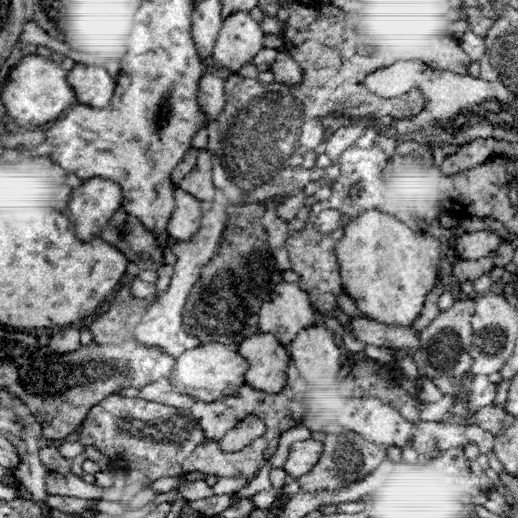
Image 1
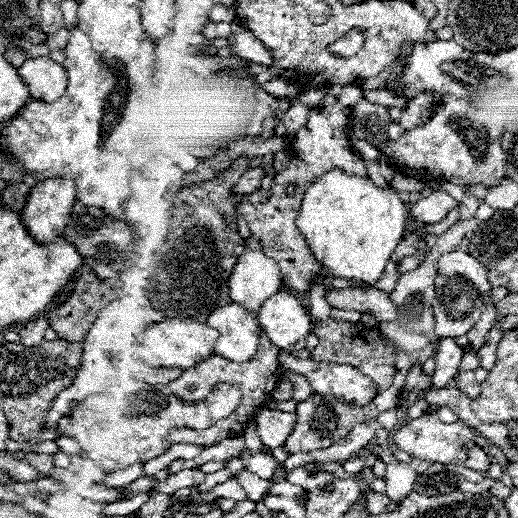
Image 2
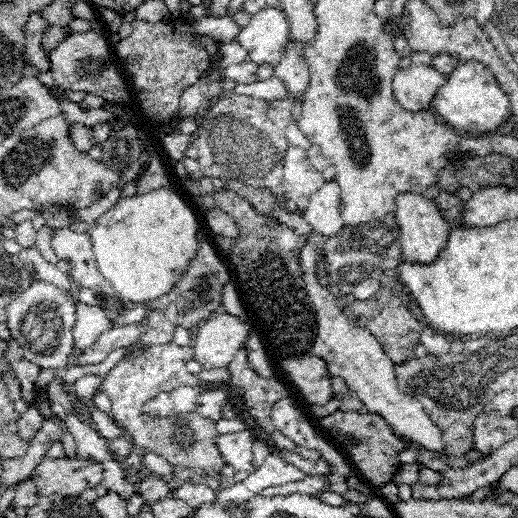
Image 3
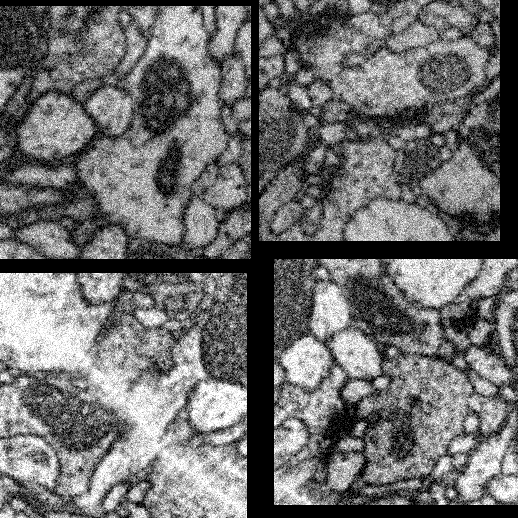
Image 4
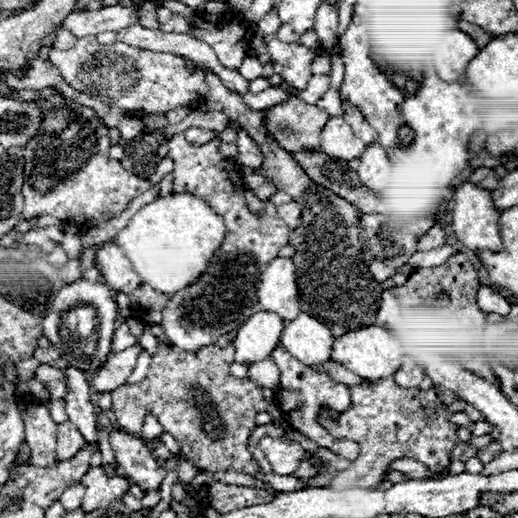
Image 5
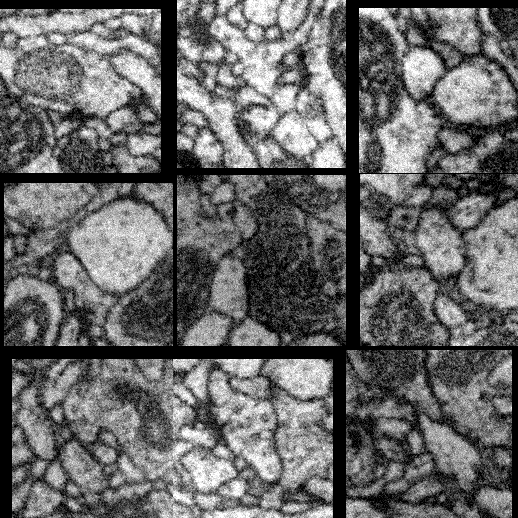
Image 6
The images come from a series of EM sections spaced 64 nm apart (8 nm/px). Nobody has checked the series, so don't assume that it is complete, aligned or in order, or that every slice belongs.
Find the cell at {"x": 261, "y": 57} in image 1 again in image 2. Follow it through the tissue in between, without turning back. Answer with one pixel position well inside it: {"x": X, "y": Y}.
{"x": 214, "y": 29}

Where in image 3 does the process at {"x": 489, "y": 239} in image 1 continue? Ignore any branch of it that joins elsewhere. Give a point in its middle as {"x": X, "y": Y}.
{"x": 74, "y": 247}

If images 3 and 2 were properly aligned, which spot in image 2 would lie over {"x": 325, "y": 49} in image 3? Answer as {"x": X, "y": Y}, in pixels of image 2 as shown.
{"x": 134, "y": 34}

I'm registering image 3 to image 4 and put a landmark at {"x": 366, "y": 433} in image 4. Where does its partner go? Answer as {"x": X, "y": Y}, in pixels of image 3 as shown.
{"x": 216, "y": 416}

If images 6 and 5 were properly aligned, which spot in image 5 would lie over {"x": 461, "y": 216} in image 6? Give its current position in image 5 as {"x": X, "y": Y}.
{"x": 499, "y": 201}

